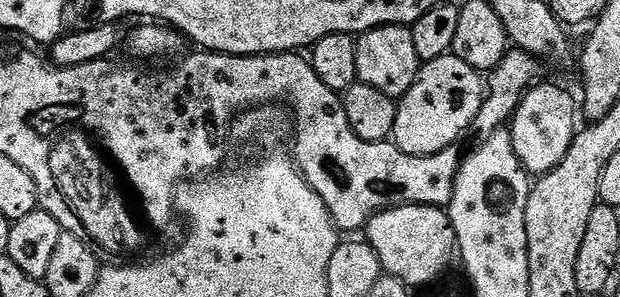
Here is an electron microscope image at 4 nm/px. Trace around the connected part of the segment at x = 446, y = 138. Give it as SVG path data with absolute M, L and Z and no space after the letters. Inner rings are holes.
M452 53L439 57L435 61L424 64L417 73L417 80L411 85L406 95L401 96L397 103L397 116L391 136L397 148L408 155L438 155L443 149L454 146L457 138L468 132L475 121L475 113L479 113L481 103L487 94L482 72L476 71L467 61Z

